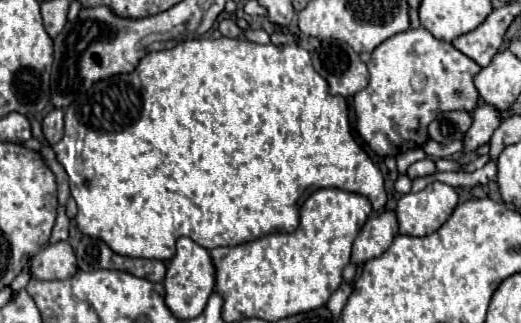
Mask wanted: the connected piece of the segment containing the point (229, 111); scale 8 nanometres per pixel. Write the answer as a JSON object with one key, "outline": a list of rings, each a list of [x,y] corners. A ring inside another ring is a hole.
{"outline":[[[222,36],[222,38],[194,38],[174,46],[172,50],[148,52],[146,56],[140,58],[134,72],[100,80],[84,96],[74,100],[66,108],[64,122],[66,122],[64,138],[52,148],[58,156],[58,162],[64,166],[70,178],[70,192],[78,204],[75,221],[86,236],[104,240],[120,256],[170,260],[174,256],[174,242],[180,236],[188,236],[202,248],[212,250],[216,246],[240,246],[258,240],[260,236],[274,234],[274,230],[294,232],[294,228],[298,228],[300,204],[310,192],[318,188],[332,186],[366,196],[370,198],[370,204],[374,206],[376,212],[380,212],[386,204],[384,176],[374,166],[366,150],[362,150],[358,142],[352,138],[346,100],[342,96],[332,96],[328,92],[328,82],[314,70],[308,50],[300,48],[298,44],[274,46],[274,44],[256,44],[250,40]]]}

